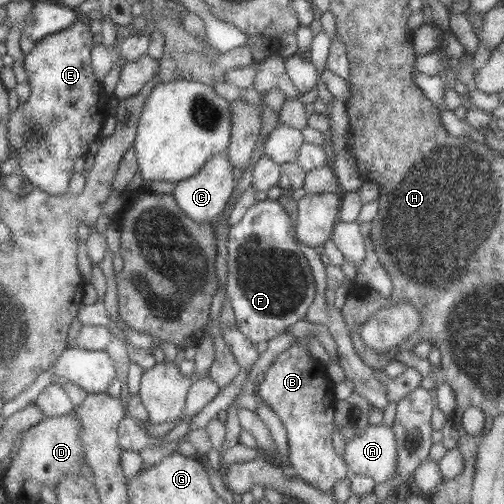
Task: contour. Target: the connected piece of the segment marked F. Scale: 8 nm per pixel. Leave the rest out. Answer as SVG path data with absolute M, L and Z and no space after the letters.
M265 199L253 204L244 216L229 227L227 298L234 310L235 325L252 344L268 342L305 318L315 297L315 280L306 256L293 239L294 226L284 207L276 200Z

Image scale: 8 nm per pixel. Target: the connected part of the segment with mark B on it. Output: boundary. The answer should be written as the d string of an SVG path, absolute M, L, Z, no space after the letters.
M312 335L295 337L293 343L280 353L265 373L264 380L258 383L257 394L260 400L264 401L280 417L286 431L288 443L288 456L286 458L288 466L294 469L296 478L301 479L313 488L321 492L332 493L332 488L340 480L347 479L350 475L345 461L338 456L332 445L332 432L335 425L335 385L327 376L326 367L313 357L307 347L307 342L313 340Z

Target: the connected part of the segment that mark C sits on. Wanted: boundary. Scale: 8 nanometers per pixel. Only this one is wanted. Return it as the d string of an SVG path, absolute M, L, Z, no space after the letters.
M226 151L214 154L194 176L175 183L176 187L171 195L180 210L194 222L203 225L211 223L212 219L223 211L234 190L232 170L233 164L229 162Z

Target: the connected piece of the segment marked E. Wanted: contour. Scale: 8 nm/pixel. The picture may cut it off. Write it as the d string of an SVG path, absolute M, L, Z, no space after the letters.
M81 17L70 28L52 34L36 43L30 54L26 55L24 68L30 81L31 94L25 103L19 103L16 110L12 110L8 120L8 136L12 150L18 150L19 174L23 175L28 186L34 186L52 196L68 196L67 184L73 173L73 164L76 159L84 157L92 142L98 141L98 136L108 117L110 95L103 88L94 71L90 58L93 34L90 31L88 20Z

